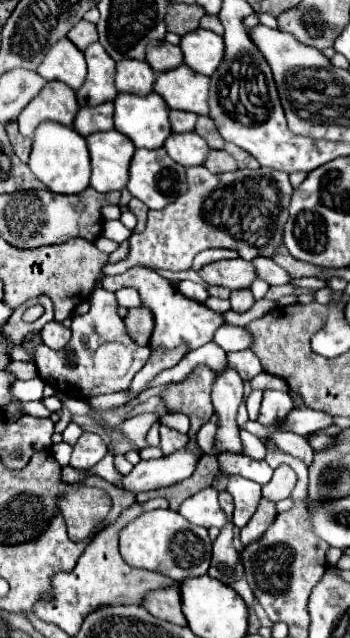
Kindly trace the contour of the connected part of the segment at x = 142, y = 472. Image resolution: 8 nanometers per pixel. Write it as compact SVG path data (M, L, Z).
M198 446L194 450L182 448L156 460L140 460L118 486L124 486L136 494L172 486L180 480L190 478L202 456L204 456L204 450Z

